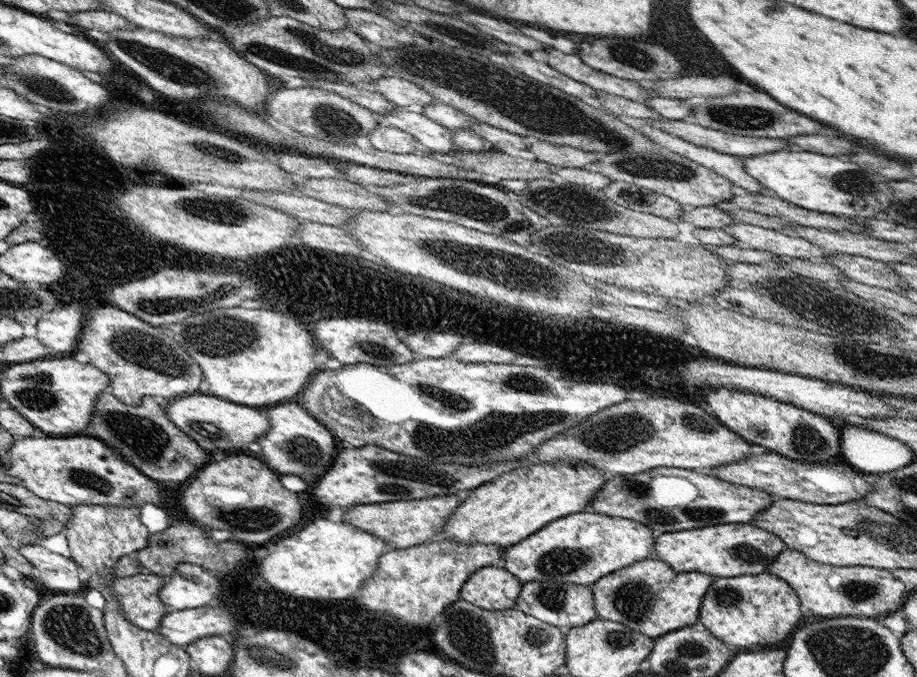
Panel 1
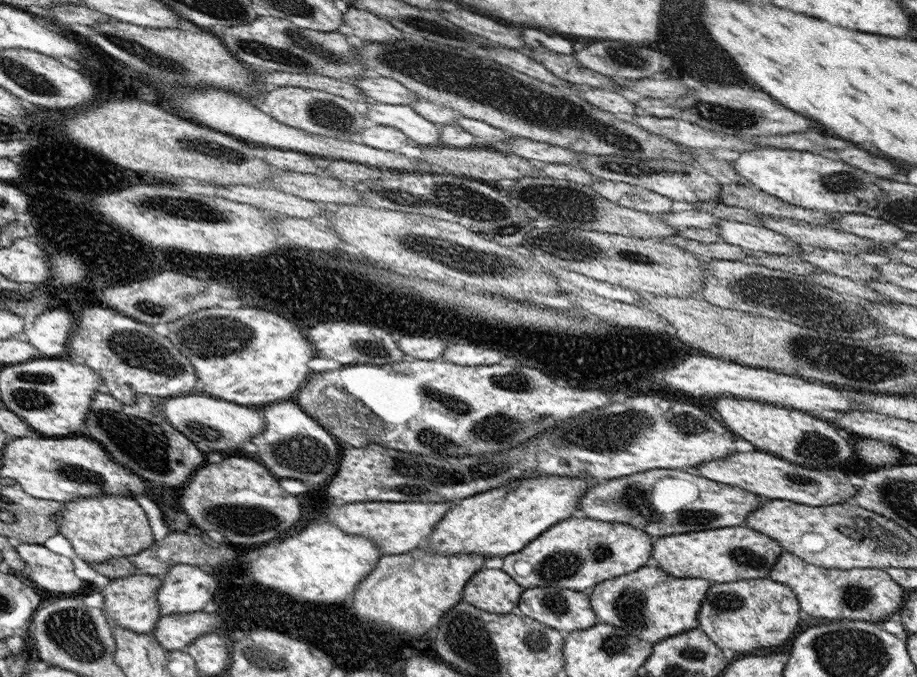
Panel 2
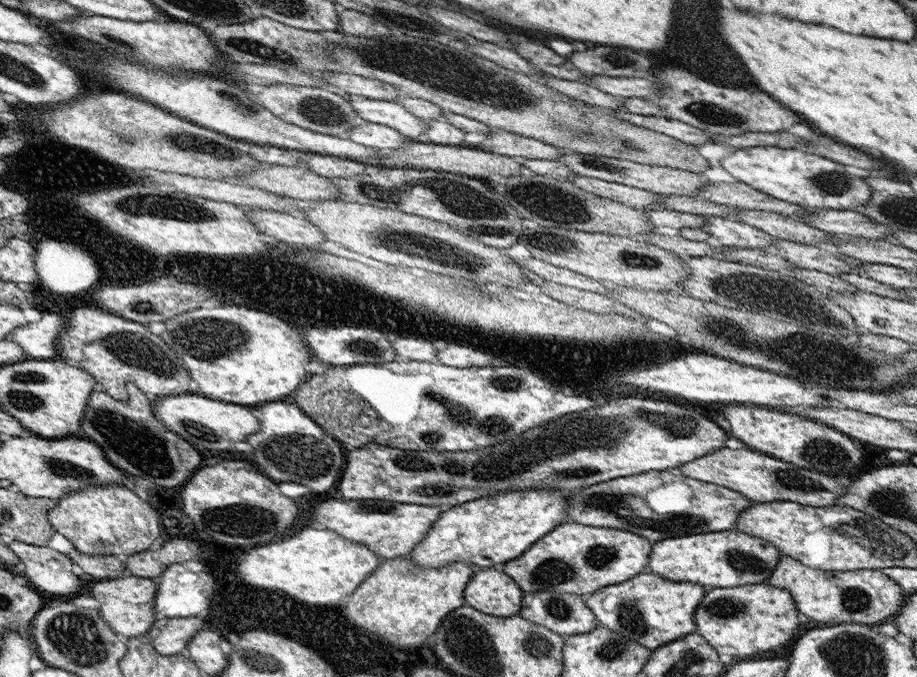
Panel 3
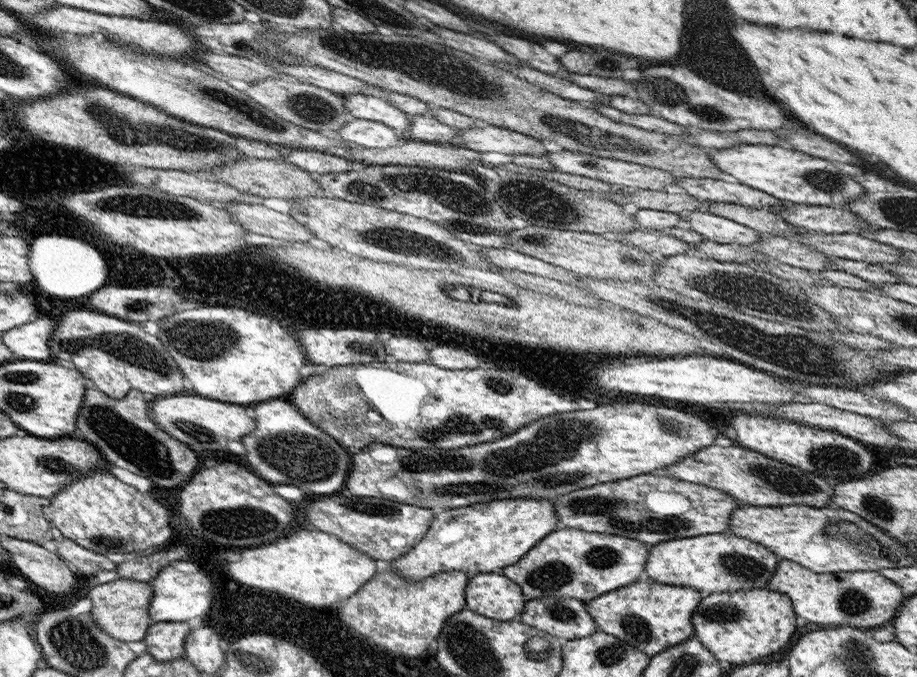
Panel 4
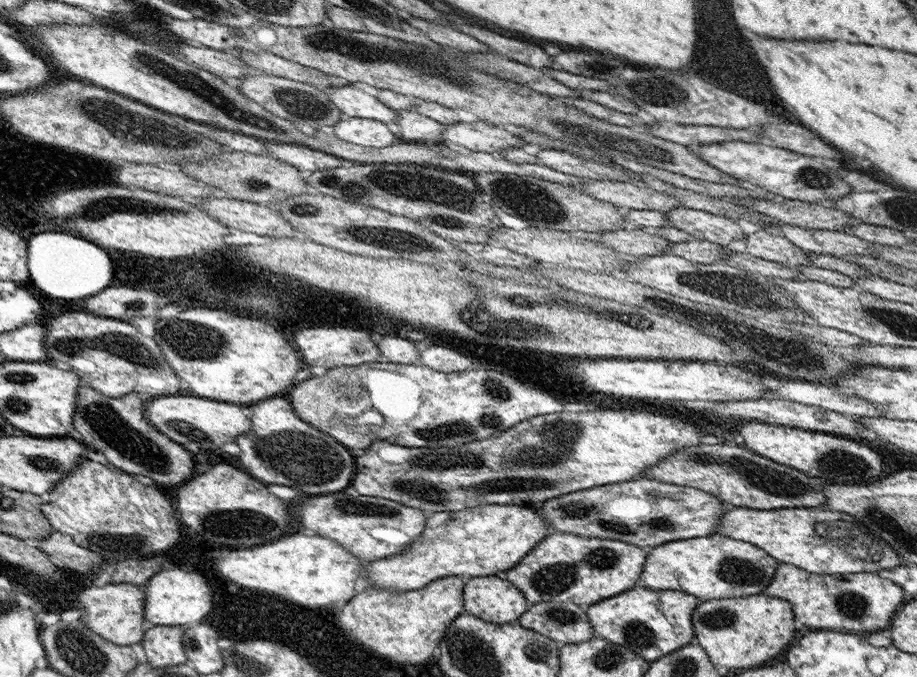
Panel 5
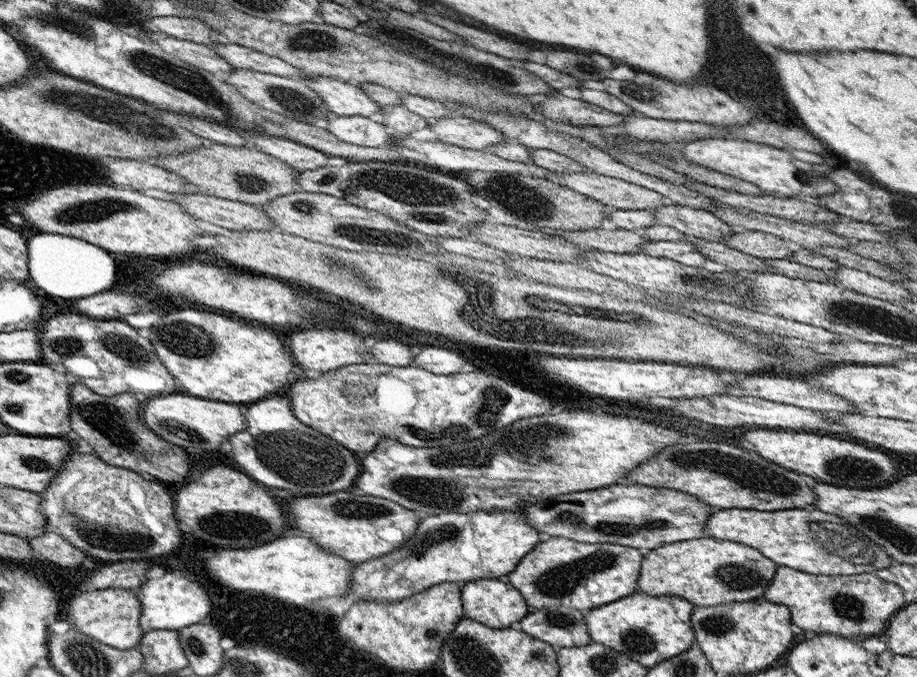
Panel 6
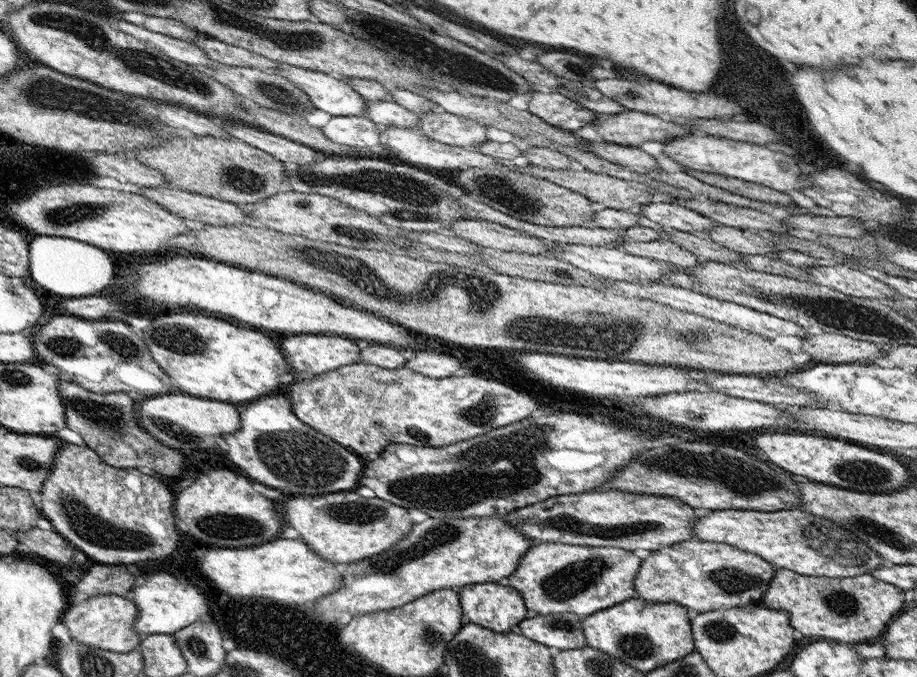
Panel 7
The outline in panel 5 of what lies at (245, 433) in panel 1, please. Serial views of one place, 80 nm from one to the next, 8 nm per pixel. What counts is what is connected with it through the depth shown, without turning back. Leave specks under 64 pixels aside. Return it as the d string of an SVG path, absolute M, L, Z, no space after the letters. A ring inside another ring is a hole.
M159 396L157 398L150 398L145 405L145 417L147 422L157 429L161 434L167 436L183 446L189 452L197 452L199 444L189 440L187 436L183 436L183 432L176 431L169 427L169 422L184 422L193 426L199 432L205 432L207 436L213 438L223 438L223 442L231 442L233 436L245 434L251 428L249 418L245 418L247 414L241 414L241 408L235 404L227 404L227 402L213 402L207 398L193 398L193 396Z

